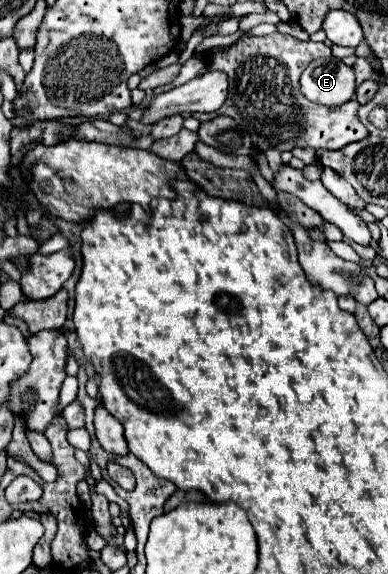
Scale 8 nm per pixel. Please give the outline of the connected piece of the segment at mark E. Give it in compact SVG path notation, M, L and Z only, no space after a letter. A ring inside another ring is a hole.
M315 59L301 73L301 93L319 105L337 107L355 93L355 75L341 59Z

